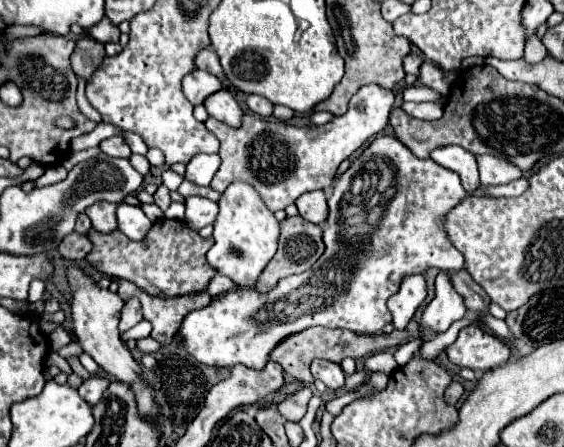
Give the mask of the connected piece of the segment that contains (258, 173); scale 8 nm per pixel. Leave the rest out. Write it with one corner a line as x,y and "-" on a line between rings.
365,85
357,91
357,95
353,95
345,115
335,117
321,127
293,127
293,125
287,125
281,121
267,121
267,119
261,119
253,113
247,113
243,117
243,125
239,129
231,129
225,123
209,117
205,121
205,125
211,133
215,133
215,137
221,143
221,147
219,147
221,167
211,181
211,189
223,193
231,181
237,181
237,179
247,181
249,185
255,187
255,191
263,197
263,201
267,203
267,207
271,211
285,209
287,205
295,203
297,197
303,195
305,191
329,189
333,185
337,167
345,159
349,159
367,139
375,137
377,133
381,133
385,129
385,125
389,123
389,113
393,109
393,103
395,103
395,93
391,89
383,89
381,85

